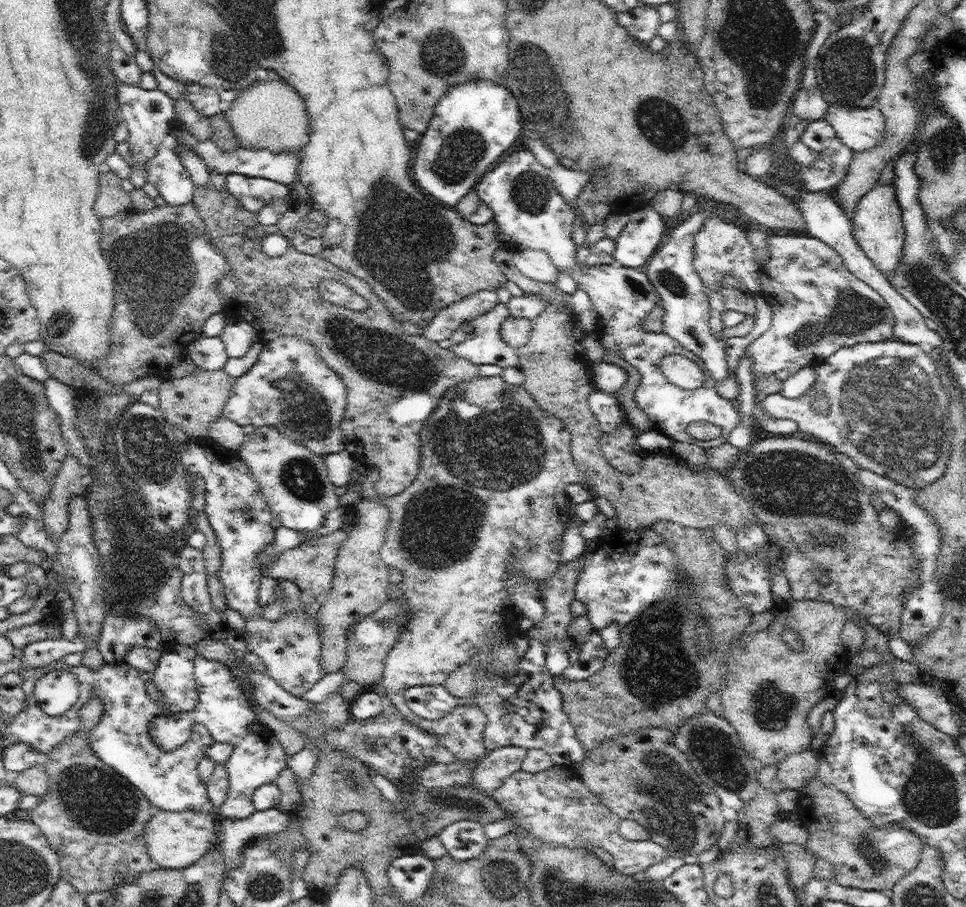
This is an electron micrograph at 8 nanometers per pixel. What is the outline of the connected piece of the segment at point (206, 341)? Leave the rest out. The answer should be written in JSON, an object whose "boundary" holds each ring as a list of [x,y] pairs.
{"boundary":[[[219,335],[200,336],[196,341],[190,343],[187,349],[190,359],[200,370],[223,369],[229,359]]]}

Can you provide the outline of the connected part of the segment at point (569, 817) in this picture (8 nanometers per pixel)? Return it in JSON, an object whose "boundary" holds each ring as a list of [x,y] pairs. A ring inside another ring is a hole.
{"boundary":[[[553,765],[548,770],[538,773],[516,770],[511,771],[496,790],[488,792],[498,804],[522,828],[533,834],[540,842],[576,848],[581,852],[582,844],[588,841],[594,849],[604,849],[614,856],[614,870],[624,875],[642,873],[648,867],[669,857],[668,851],[653,840],[626,840],[619,833],[618,815],[613,813],[597,796],[594,796],[578,775],[576,769]]]}

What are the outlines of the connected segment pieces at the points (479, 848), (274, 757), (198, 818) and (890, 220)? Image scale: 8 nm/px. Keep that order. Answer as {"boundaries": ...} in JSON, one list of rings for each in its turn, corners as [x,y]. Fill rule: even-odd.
{"boundaries":[[[[456,821],[443,828],[437,837],[446,847],[447,854],[456,860],[470,860],[477,858],[486,850],[487,840],[484,832],[484,824],[476,821]]],[[[198,655],[194,662],[194,676],[199,694],[198,704],[193,710],[196,722],[209,730],[214,742],[233,746],[230,758],[223,764],[229,774],[229,791],[218,811],[233,820],[248,818],[257,811],[252,802],[254,791],[263,784],[275,782],[278,774],[287,767],[288,756],[274,733],[256,719],[252,702],[224,663]]],[[[212,808],[205,812],[199,810],[172,812],[160,809],[145,826],[144,840],[150,859],[166,869],[193,866],[211,847],[219,843],[219,832],[214,829],[215,815],[216,811]]],[[[884,184],[868,191],[860,200],[852,220],[852,232],[864,254],[889,278],[903,257],[905,226],[894,185]]]]}

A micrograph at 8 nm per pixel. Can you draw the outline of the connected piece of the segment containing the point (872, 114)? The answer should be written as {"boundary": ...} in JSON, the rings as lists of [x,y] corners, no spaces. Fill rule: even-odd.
{"boundary":[[[830,105],[826,106],[825,115],[822,118],[834,128],[836,136],[856,153],[875,147],[886,132],[885,118],[878,106],[852,109],[840,105]]]}

